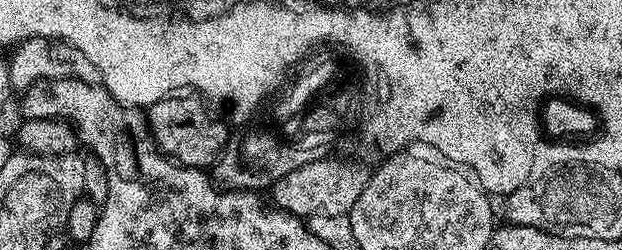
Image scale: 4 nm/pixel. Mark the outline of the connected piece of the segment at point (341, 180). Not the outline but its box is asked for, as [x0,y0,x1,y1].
[272,156,363,220]

